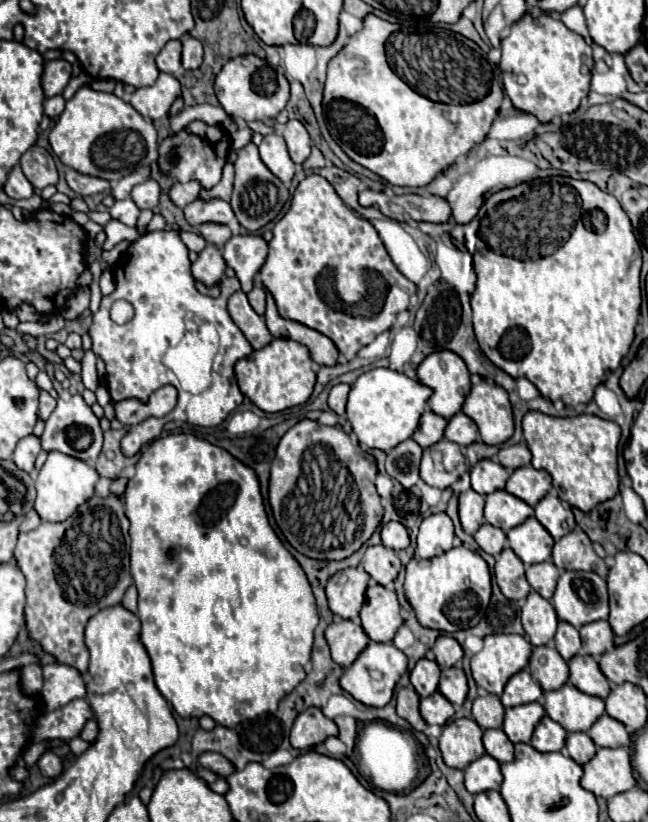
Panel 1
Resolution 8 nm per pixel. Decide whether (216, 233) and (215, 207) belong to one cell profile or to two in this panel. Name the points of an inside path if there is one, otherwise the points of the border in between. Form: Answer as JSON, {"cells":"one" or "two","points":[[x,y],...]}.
{"cells":"two","points":[[198,227],[200,224],[205,224],[206,222],[227,224],[231,228],[233,235]]}

